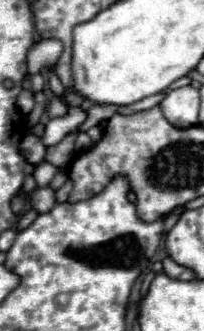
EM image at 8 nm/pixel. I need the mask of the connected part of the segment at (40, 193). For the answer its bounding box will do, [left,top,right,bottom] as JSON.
[31,186,55,212]

